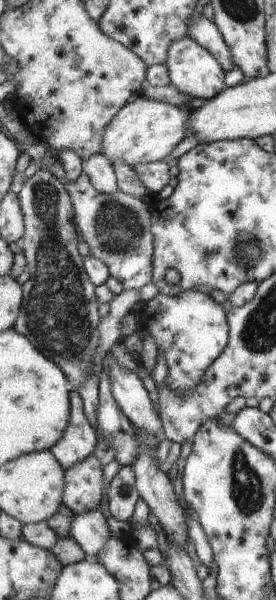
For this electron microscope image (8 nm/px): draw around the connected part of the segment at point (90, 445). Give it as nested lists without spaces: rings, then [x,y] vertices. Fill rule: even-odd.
[[[72,390],[68,428],[49,451],[64,470],[70,470],[90,456],[97,455],[97,444],[96,429],[86,418],[83,400],[77,390]]]

